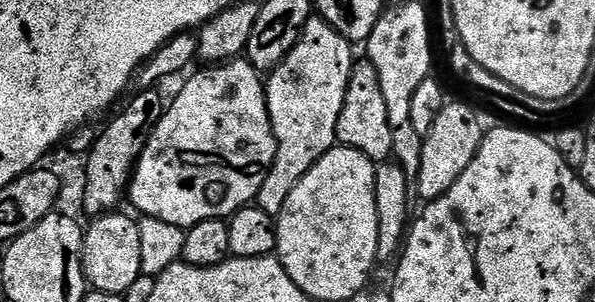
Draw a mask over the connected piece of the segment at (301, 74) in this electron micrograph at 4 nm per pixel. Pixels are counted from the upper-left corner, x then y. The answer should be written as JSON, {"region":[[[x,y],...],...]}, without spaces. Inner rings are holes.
{"region":[[[313,18],[300,33],[290,54],[286,54],[286,58],[267,77],[268,117],[276,139],[276,157],[266,174],[266,182],[262,182],[262,190],[258,190],[254,204],[274,218],[279,217],[282,206],[286,206],[286,198],[290,198],[294,186],[302,182],[310,166],[314,166],[314,162],[318,162],[318,158],[322,158],[322,154],[329,152],[336,144],[336,127],[342,114],[342,102],[346,102],[346,86],[350,82],[354,63],[352,48],[350,41],[336,28],[332,28],[322,18]]]}

